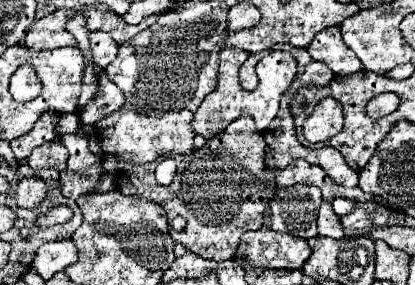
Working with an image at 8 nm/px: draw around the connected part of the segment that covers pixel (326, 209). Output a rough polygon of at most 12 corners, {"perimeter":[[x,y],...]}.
{"perimeter":[[330,202],[320,206],[318,234],[350,238]]}

